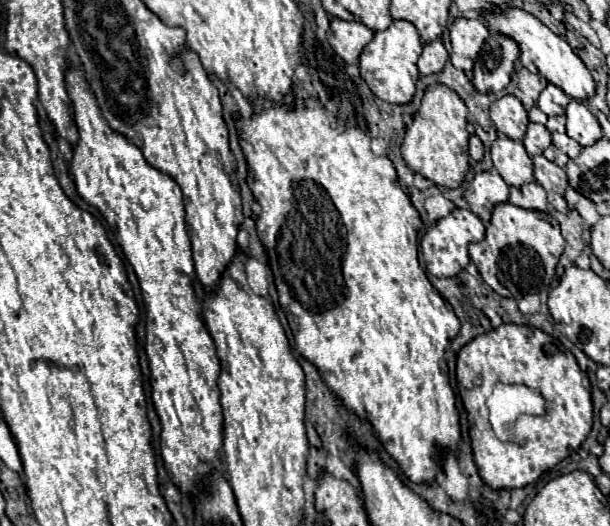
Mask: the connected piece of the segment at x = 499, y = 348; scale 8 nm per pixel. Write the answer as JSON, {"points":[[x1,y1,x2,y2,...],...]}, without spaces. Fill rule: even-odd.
{"points":[[502,324,476,336,458,352,456,380,468,412,474,462,478,460,478,472,490,488,512,490,532,484,542,472,578,450,590,434,592,398,588,376,580,370,570,350,562,344,558,350,558,340,538,328],[542,398,546,416,540,416,544,412]]}

